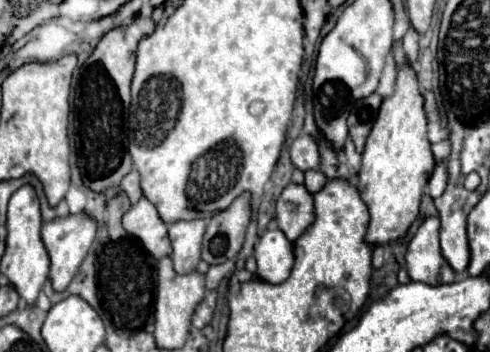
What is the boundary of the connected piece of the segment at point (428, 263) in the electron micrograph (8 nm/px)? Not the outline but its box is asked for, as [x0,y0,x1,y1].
[406,217,456,285]

